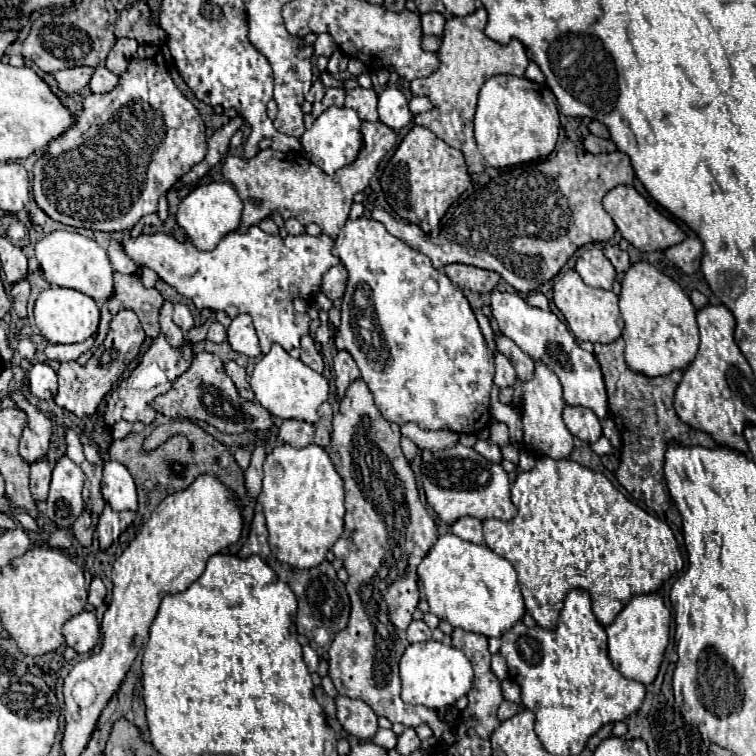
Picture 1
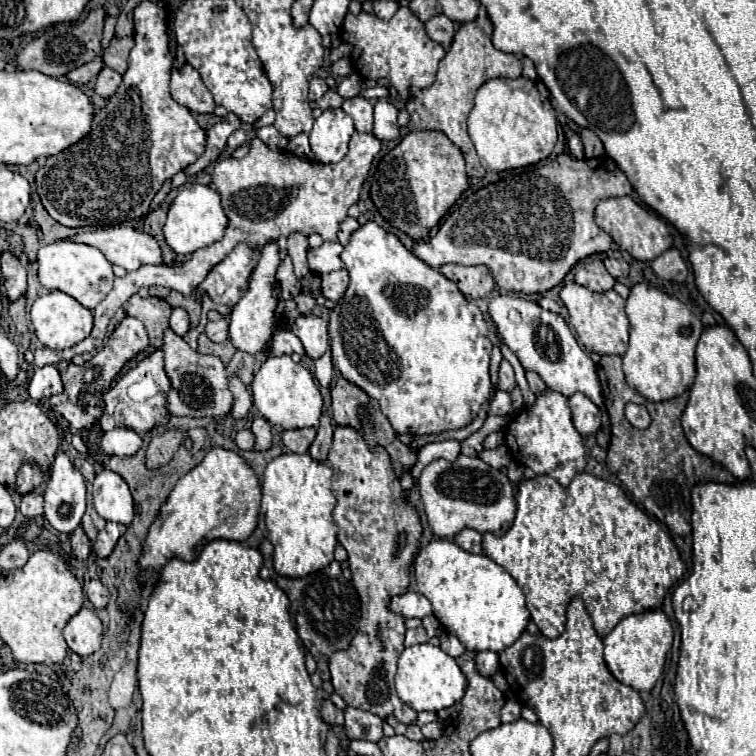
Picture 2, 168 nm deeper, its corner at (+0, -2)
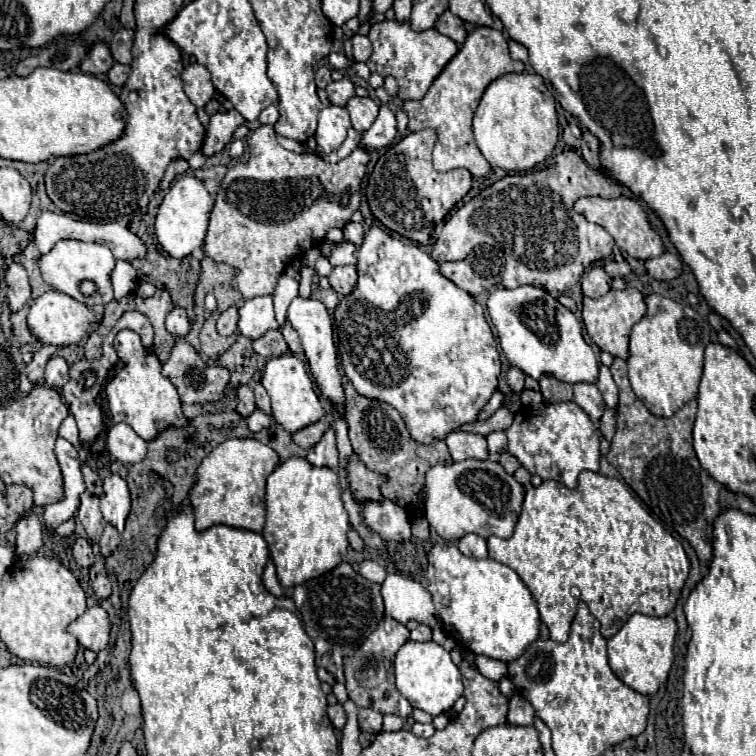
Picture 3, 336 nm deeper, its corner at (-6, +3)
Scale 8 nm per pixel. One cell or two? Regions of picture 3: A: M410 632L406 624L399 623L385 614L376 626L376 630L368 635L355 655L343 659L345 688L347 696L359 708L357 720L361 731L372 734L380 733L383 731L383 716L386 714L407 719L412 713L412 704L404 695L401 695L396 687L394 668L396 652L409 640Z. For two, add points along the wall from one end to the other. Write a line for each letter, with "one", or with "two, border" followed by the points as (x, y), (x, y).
A: two, border (359, 708), (361, 706), (369, 706), (378, 710), (383, 715)

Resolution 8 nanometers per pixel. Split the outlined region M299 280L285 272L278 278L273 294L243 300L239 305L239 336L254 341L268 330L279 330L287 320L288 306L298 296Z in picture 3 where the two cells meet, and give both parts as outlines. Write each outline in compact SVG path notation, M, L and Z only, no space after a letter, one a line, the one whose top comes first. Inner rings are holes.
M283 272L283 274L278 278L275 291L273 292L273 306L279 326L286 322L288 306L290 305L290 302L298 296L298 288L299 280L296 280L295 277Z
M269 294L242 301L238 308L237 334L239 336L254 341L262 337L268 330L279 330L273 299L274 294Z

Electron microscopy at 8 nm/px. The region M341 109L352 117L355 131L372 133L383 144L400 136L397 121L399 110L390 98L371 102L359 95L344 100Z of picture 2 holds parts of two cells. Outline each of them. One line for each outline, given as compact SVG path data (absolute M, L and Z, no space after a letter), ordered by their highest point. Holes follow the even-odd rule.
M362 96L346 99L341 109L354 121L354 129L360 133L371 133L373 129L373 105Z
M390 98L374 101L372 134L380 142L386 144L389 140L396 140L400 136L397 108L391 103Z

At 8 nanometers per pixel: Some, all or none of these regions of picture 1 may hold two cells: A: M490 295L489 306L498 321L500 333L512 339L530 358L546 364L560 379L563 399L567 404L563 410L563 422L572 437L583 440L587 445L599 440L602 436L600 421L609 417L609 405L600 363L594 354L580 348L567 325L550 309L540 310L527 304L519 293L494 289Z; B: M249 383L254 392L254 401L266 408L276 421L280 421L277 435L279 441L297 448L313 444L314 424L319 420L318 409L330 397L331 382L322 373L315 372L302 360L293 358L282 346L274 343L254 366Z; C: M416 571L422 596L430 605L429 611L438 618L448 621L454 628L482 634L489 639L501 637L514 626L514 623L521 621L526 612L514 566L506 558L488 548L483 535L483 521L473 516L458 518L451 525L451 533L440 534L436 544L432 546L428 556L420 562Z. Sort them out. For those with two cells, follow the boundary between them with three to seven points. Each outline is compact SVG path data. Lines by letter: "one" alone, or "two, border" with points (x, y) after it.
A: two, border (566, 405), (582, 405), (587, 407), (599, 421)
B: two, border (280, 421), (292, 418), (303, 419), (313, 424)
C: two, border (451, 533), (455, 533), (473, 543), (485, 543)

